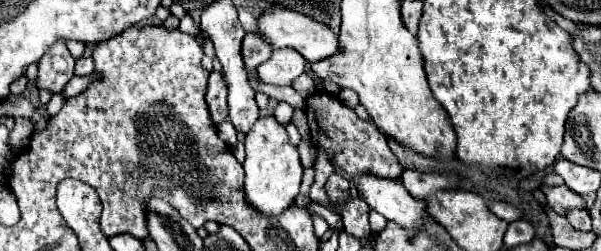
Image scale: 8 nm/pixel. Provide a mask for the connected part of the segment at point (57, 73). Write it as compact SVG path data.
M56 42L38 62L38 88L60 92L74 76L74 56L66 48L66 42Z

